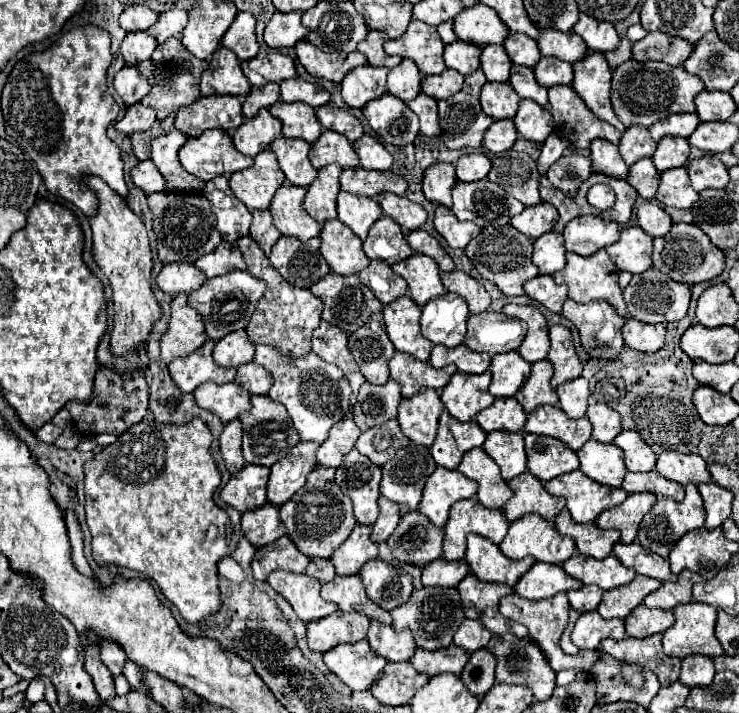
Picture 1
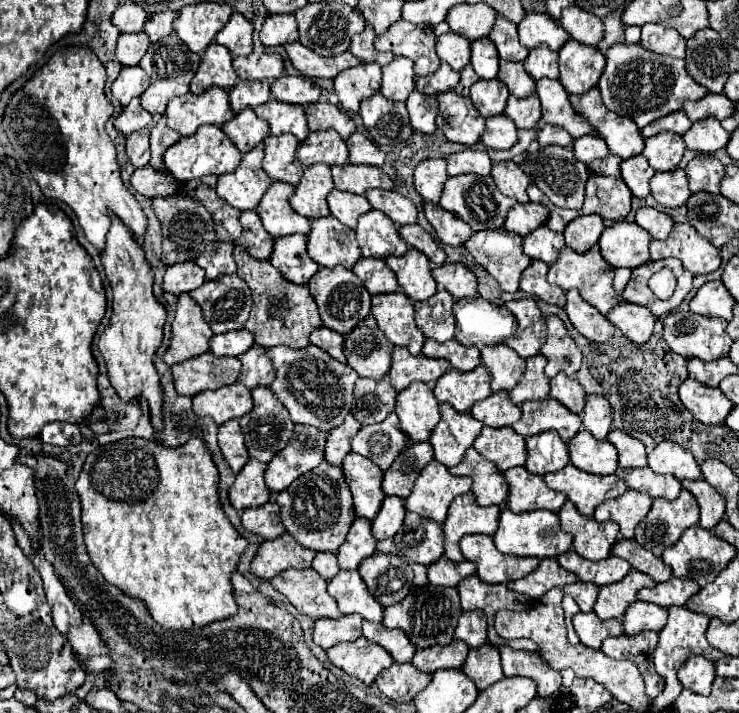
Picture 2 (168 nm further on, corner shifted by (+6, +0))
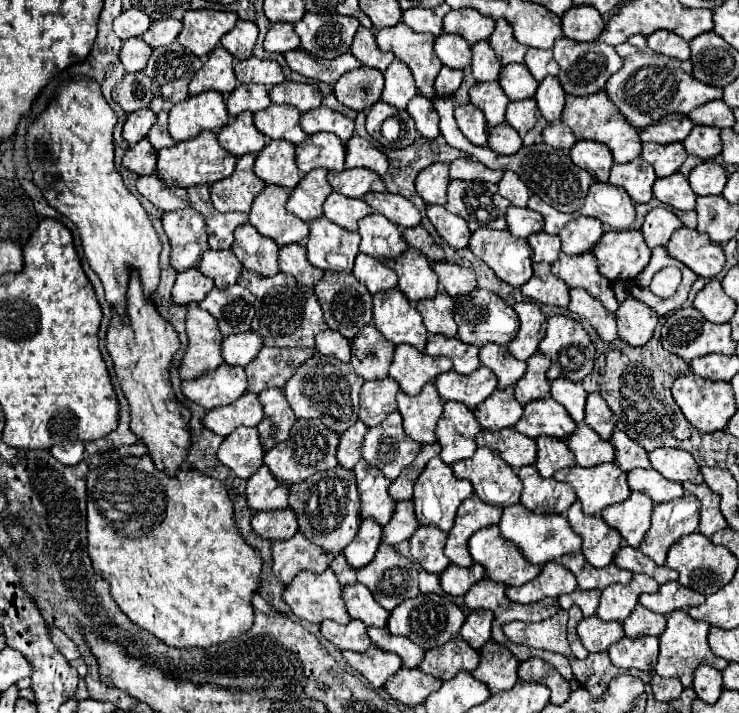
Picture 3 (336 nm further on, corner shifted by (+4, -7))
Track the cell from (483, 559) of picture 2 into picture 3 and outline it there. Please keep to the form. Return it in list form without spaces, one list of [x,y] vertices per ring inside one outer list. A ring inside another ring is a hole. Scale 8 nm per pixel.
[[[498,525],[476,531],[468,547],[472,559],[486,569],[486,575],[504,585],[524,585],[540,573],[540,567],[530,563],[514,543],[502,539]]]

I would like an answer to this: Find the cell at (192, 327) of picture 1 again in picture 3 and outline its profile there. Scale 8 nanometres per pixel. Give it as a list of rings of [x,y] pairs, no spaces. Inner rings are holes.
[[[198,303],[188,305],[186,315],[186,333],[188,333],[188,351],[182,357],[180,377],[198,379],[200,375],[216,371],[224,363],[222,357],[222,333],[216,319],[200,309]]]

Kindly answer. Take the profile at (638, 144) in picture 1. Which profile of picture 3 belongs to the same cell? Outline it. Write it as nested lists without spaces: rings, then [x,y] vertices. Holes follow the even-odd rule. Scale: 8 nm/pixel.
[[[604,91],[588,95],[588,97],[566,95],[566,105],[564,105],[564,113],[560,121],[572,129],[576,139],[592,139],[592,141],[604,143],[612,151],[612,157],[616,163],[630,163],[642,151],[638,131],[626,121],[626,117],[618,111],[618,107],[614,107],[614,103],[608,99]]]

